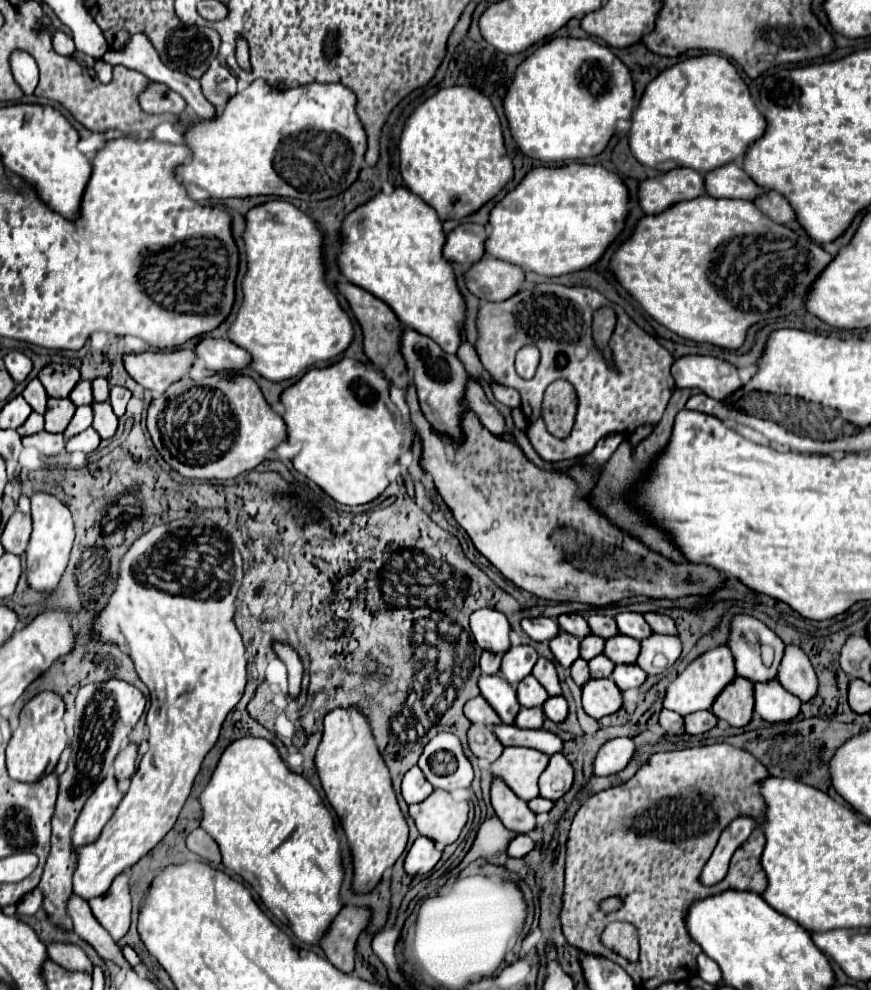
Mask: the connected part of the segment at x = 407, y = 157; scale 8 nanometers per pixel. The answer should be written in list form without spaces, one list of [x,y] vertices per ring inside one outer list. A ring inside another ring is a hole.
[[[468,86],[444,88],[428,98],[404,126],[400,140],[400,172],[408,188],[432,206],[442,220],[460,220],[478,212],[514,178],[514,164],[506,152],[502,124],[490,98]]]

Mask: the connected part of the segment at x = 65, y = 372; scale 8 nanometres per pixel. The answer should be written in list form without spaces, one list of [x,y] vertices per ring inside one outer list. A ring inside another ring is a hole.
[[[48,364],[38,374],[40,382],[44,384],[48,396],[52,398],[68,398],[68,394],[74,390],[74,386],[80,382],[78,368],[70,364]]]

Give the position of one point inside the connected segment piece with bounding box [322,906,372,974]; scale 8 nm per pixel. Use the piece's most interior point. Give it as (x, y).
(339, 945)

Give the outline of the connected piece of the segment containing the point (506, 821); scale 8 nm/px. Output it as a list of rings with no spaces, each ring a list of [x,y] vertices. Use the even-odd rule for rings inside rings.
[[[492,778],[490,784],[490,796],[492,796],[492,806],[500,818],[500,822],[516,832],[516,834],[530,834],[536,826],[536,816],[528,808],[524,800],[520,800],[502,778]]]

